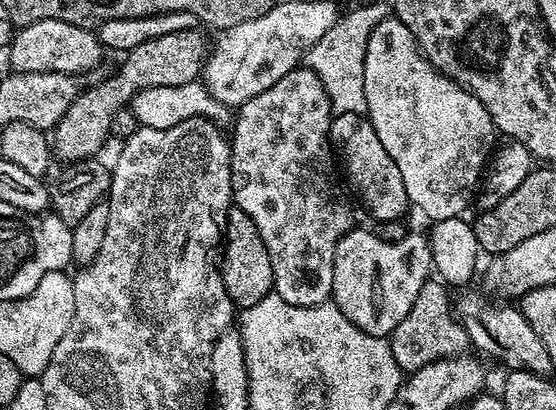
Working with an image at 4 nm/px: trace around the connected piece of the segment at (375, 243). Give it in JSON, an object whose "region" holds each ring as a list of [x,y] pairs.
{"region":[[[354,227],[343,235],[343,239],[339,239],[337,250],[333,256],[331,300],[343,311],[347,320],[355,323],[355,327],[359,327],[372,337],[388,338],[399,327],[399,323],[407,318],[407,313],[410,311],[412,303],[415,302],[415,297],[430,280],[433,272],[433,252],[424,232],[410,231],[406,237],[398,241],[384,241],[379,239],[379,235],[372,228]]]}

